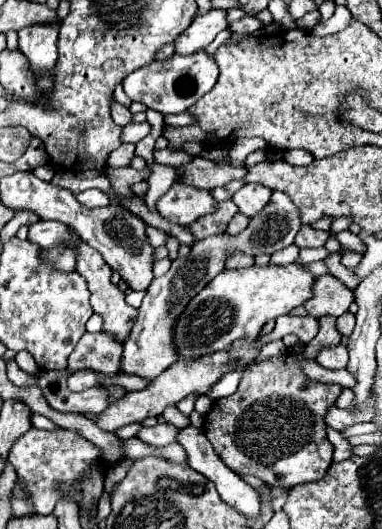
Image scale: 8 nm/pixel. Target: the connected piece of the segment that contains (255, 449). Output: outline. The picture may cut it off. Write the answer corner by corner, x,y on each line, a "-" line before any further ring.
281,353
253,365
231,397
213,403
205,415
203,433
227,467
255,475
267,485
295,487
325,477
333,445
325,433
325,413
341,393
341,385
307,381
297,359

